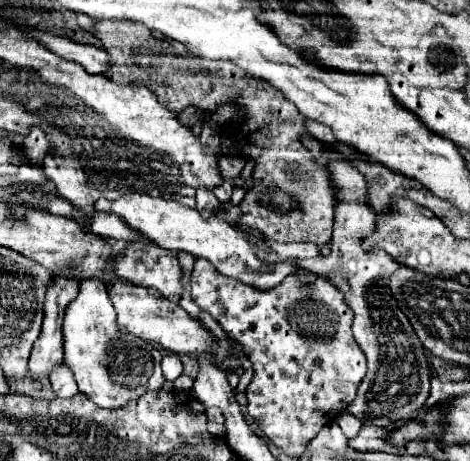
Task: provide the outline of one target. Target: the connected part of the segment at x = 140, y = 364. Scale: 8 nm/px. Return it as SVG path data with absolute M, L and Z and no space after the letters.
M80 281L78 295L64 313L62 335L64 365L74 373L78 391L88 395L88 399L98 407L118 409L128 401L138 399L146 391L162 389L162 353L154 343L138 339L136 335L118 327L116 311L104 281Z

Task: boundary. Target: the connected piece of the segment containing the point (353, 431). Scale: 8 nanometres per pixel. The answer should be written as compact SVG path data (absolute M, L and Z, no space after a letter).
M342 413L340 417L342 417L342 419L338 419L338 423L340 423L340 427L344 429L344 435L346 435L346 437L356 437L358 431L360 431L358 419L350 419L348 413Z

